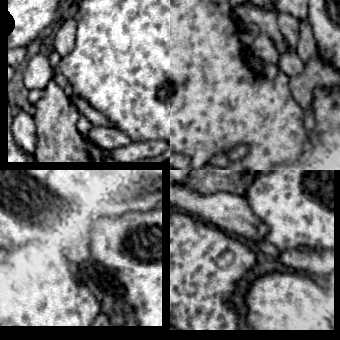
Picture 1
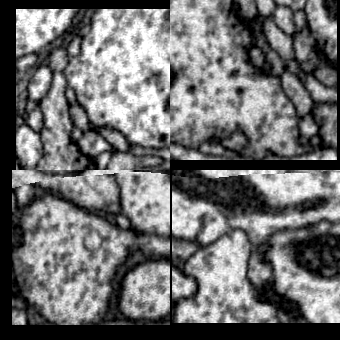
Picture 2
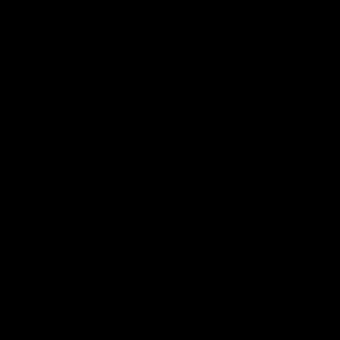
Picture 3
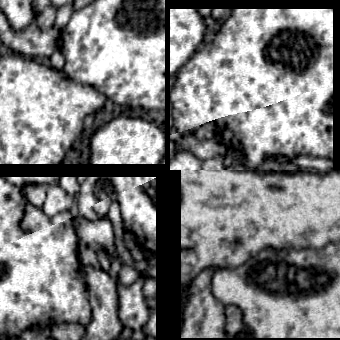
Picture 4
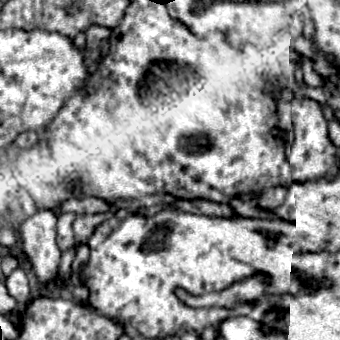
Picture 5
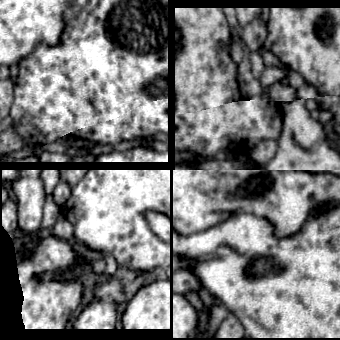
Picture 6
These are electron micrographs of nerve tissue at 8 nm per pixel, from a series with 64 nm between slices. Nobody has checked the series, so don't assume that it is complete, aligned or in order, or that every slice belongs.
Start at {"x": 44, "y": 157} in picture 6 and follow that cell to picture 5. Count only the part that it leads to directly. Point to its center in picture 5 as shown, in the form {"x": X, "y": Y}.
{"x": 86, "y": 225}

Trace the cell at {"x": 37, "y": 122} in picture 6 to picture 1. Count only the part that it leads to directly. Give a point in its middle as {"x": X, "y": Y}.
{"x": 162, "y": 49}

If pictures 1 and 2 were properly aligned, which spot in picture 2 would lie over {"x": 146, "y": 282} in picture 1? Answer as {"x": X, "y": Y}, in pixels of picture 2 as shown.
{"x": 329, "y": 295}

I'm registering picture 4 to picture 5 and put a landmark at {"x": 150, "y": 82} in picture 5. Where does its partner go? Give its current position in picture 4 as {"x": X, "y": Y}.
{"x": 277, "y": 46}

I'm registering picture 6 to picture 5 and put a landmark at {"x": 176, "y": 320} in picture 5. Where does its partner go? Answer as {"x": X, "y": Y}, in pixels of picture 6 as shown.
{"x": 162, "y": 255}

